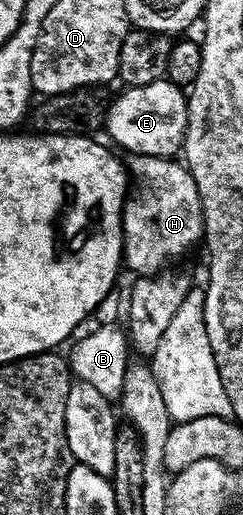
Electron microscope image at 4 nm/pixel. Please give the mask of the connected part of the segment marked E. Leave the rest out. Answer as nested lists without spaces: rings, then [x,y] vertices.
[[[167,79],[146,83],[144,86],[128,87],[111,98],[106,109],[108,133],[113,146],[129,149],[129,154],[175,158],[184,148],[186,135],[188,98],[181,86]]]

